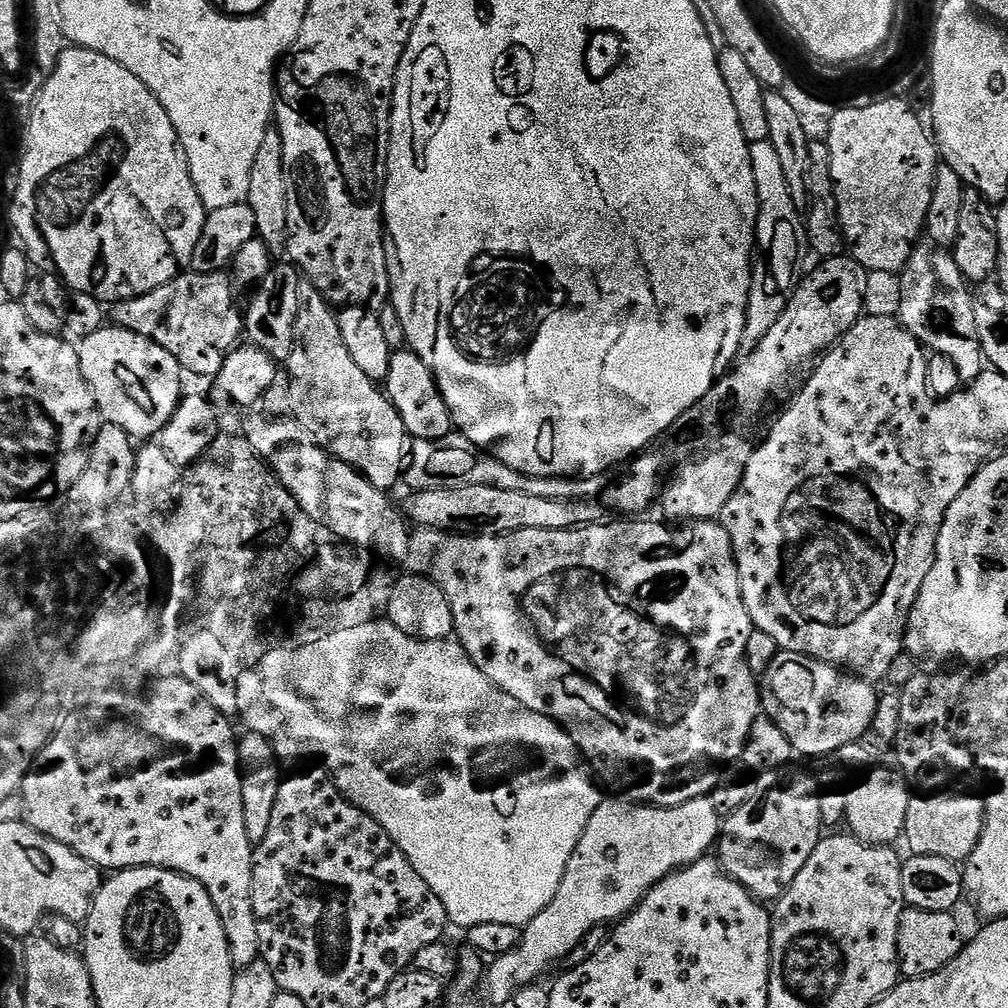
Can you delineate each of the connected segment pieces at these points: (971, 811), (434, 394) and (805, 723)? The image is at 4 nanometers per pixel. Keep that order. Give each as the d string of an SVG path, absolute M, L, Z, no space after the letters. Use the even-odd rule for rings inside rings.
M916 794L906 810L906 826L903 839L908 840L908 852L914 856L937 856L953 862L967 861L968 855L978 846L978 838L984 829L984 802L979 795L944 796L948 794Z
M393 351L386 381L386 395L398 410L413 441L446 438L453 431L452 415L440 387L436 384L436 375L432 373L430 366L426 366L426 362L422 362L422 358L418 358L416 352Z
M777 651L758 683L763 715L780 727L799 755L827 758L842 746L863 741L874 720L878 692L869 681L797 652Z

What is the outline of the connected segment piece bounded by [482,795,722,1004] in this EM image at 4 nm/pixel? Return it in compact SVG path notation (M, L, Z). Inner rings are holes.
M707 795L694 798L690 802L682 802L682 806L670 806L669 808L658 808L655 804L642 804L633 802L628 798L616 798L620 800L608 800L608 798L601 799L598 810L594 810L594 814L590 814L590 822L586 822L586 830L582 830L582 838L578 838L578 846L574 846L574 854L570 854L570 862L566 866L566 870L562 874L562 882L558 886L558 894L554 894L554 898L550 902L550 906L546 906L546 910L542 910L542 914L538 914L530 921L529 924L524 925L522 931L519 933L519 944L509 950L508 953L502 953L501 956L495 957L487 965L486 971L482 977L482 992L489 996L496 1004L504 1004L513 999L519 988L524 988L528 984L537 983L541 979L540 975L547 970L551 964L559 962L563 956L568 956L592 931L595 930L599 924L611 925L613 922L619 922L632 912L633 909L640 904L640 898L649 892L654 885L662 878L670 875L671 872L676 871L677 868L685 868L688 864L693 864L696 860L701 860L709 855L708 852L713 851L714 845L717 843L718 837L722 831L722 816L714 810L711 799Z

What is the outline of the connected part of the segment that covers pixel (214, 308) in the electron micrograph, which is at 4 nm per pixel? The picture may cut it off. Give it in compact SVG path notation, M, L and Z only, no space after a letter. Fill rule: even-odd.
M188 270L166 282L166 286L150 290L150 294L111 305L110 320L115 327L150 338L162 346L162 350L170 350L185 373L214 378L245 335L242 308L236 305L235 287L227 271Z

